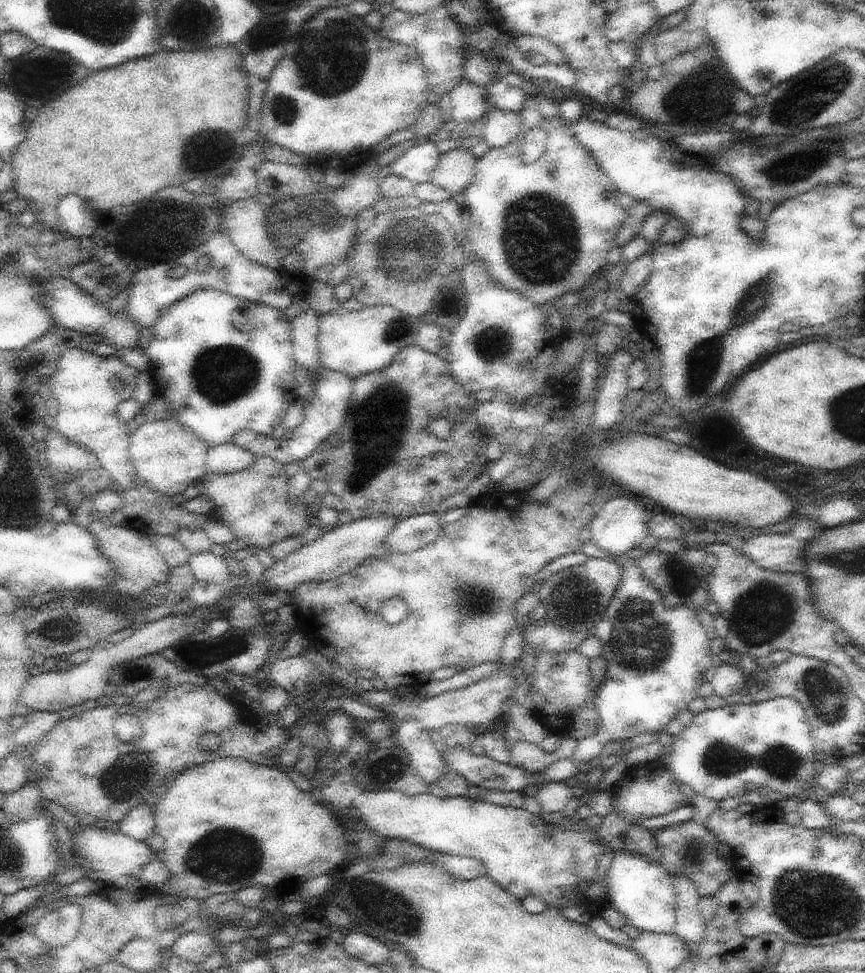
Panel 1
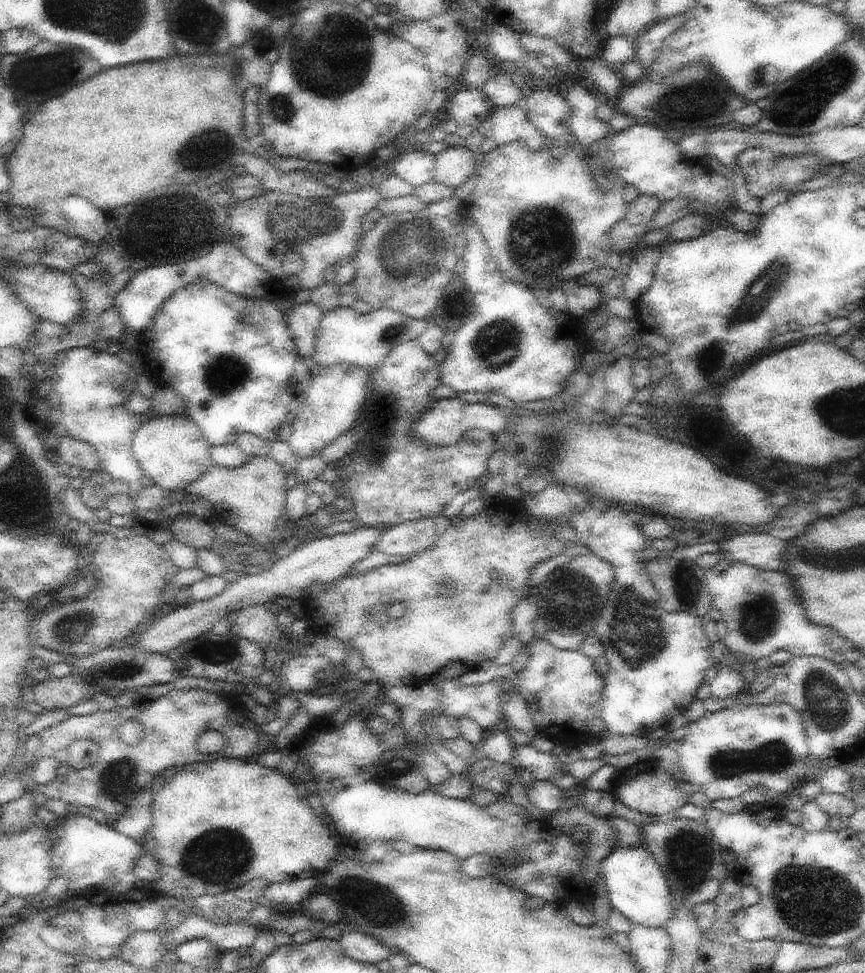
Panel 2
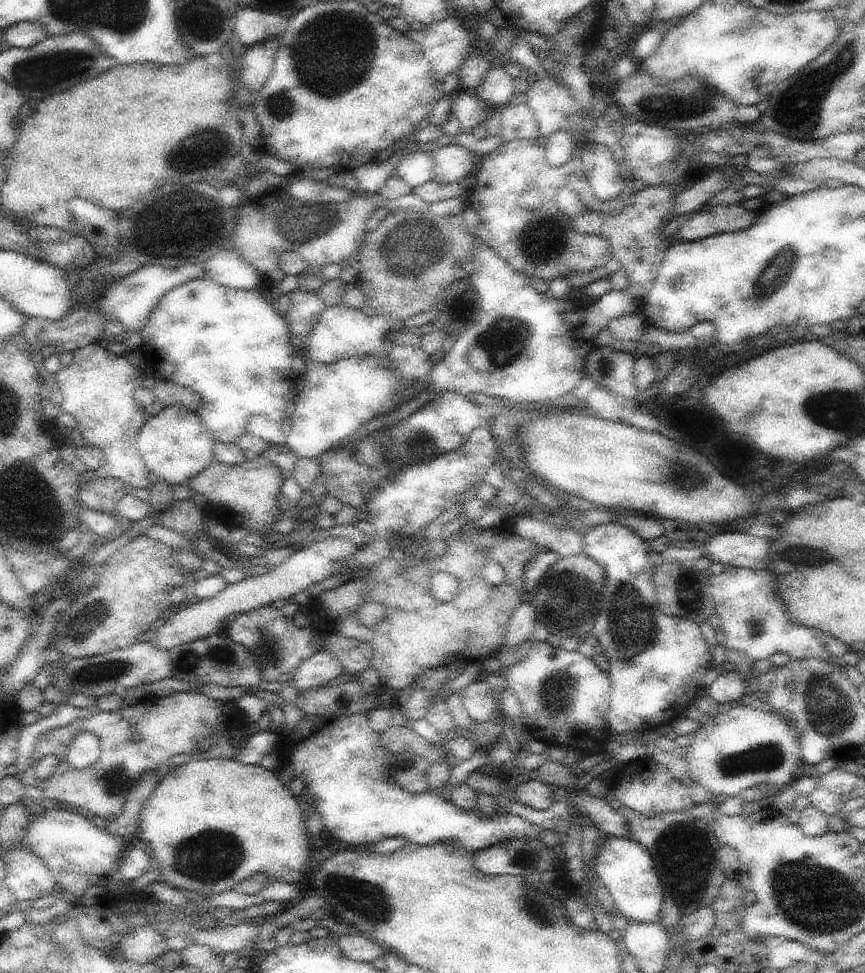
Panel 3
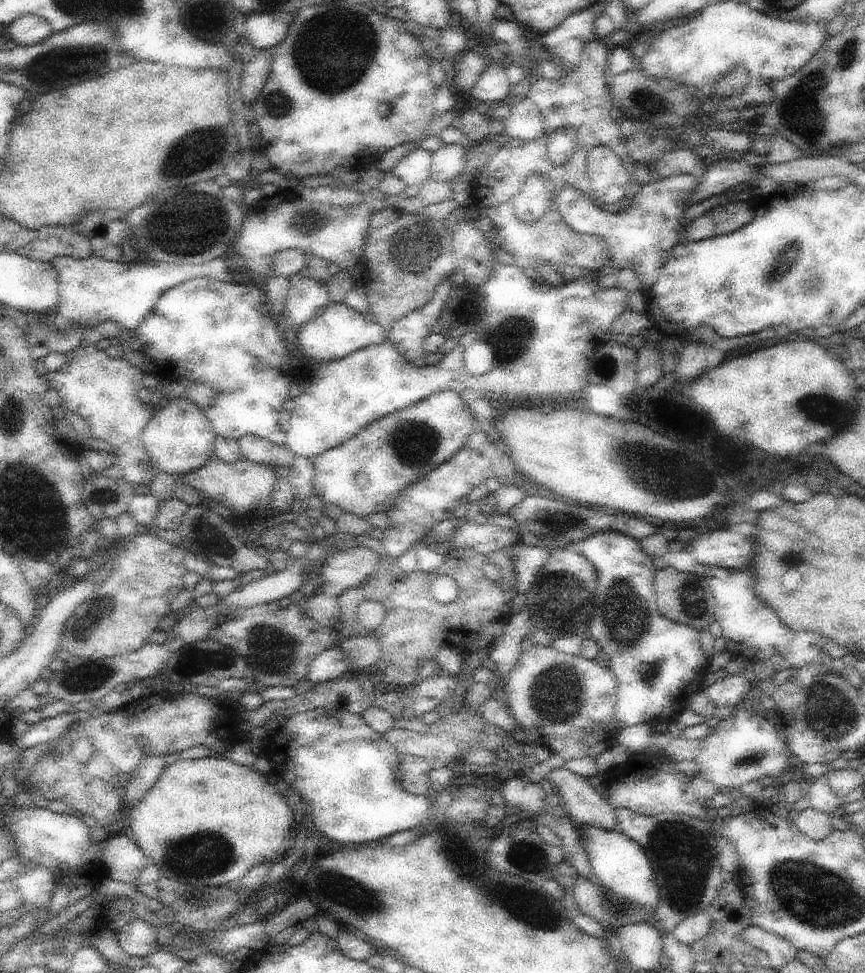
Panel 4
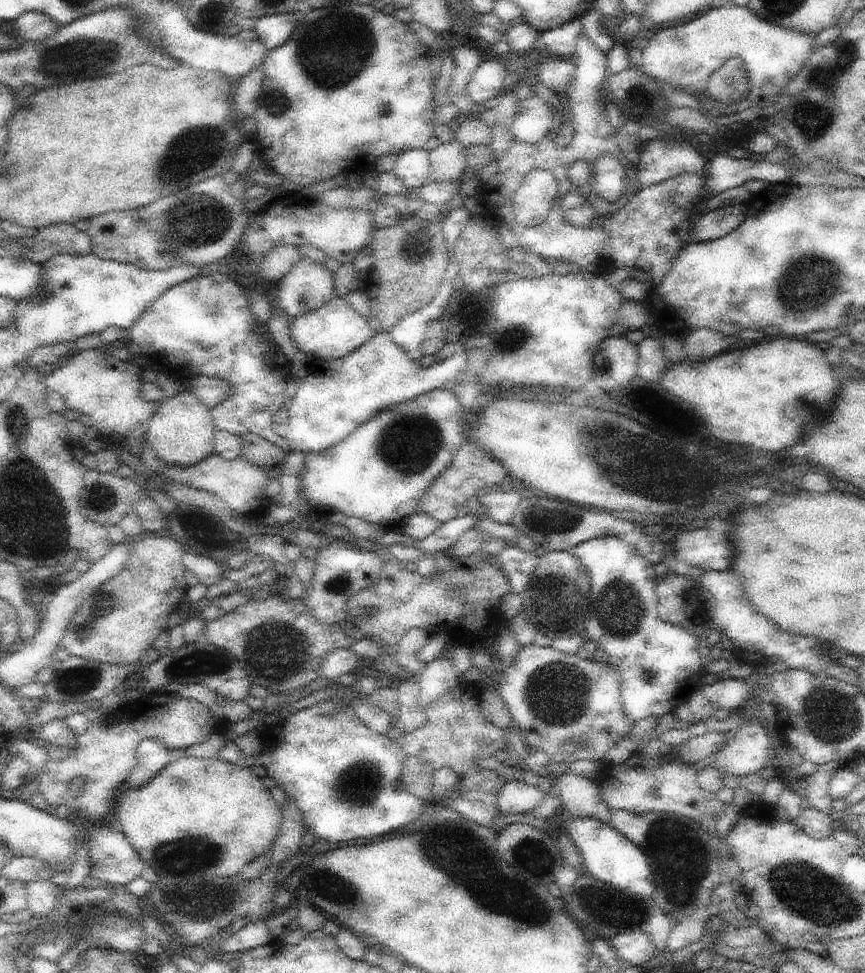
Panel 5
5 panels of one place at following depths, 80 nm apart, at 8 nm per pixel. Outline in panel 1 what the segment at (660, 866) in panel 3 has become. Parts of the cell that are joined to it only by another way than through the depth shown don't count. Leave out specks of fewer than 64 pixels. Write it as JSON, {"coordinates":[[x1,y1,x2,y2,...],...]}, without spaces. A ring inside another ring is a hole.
{"coordinates":[[692,819,688,822,679,822,654,831,654,838,658,844,658,855,661,856,663,868,668,868,667,873,670,875,682,872,684,876,690,876,702,898,704,896,716,897,722,890,722,886,735,875,728,860,718,854,718,841,708,831,706,824]]}

